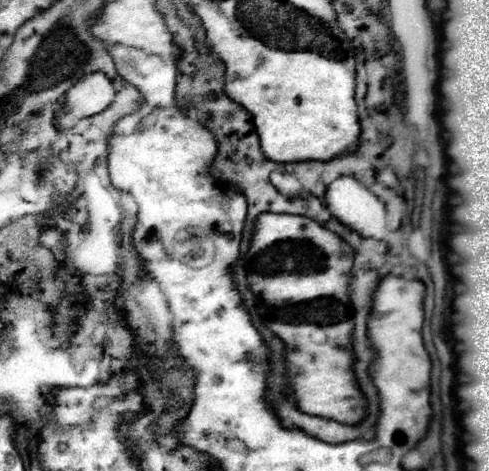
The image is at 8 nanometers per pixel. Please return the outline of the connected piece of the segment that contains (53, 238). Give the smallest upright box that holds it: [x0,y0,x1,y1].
[41,225,65,257]

